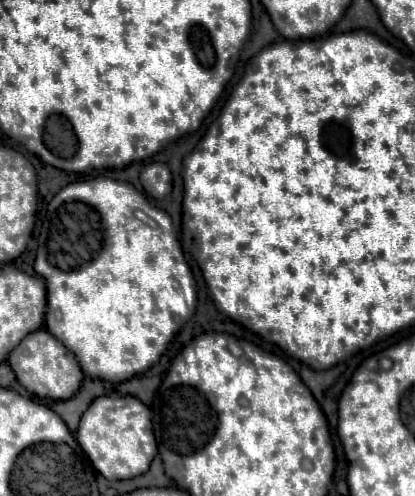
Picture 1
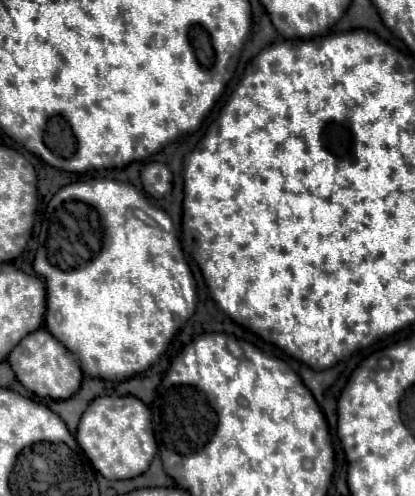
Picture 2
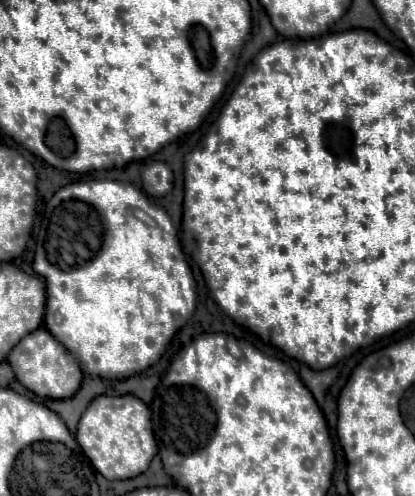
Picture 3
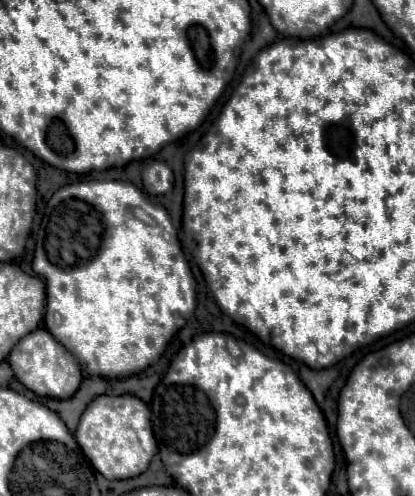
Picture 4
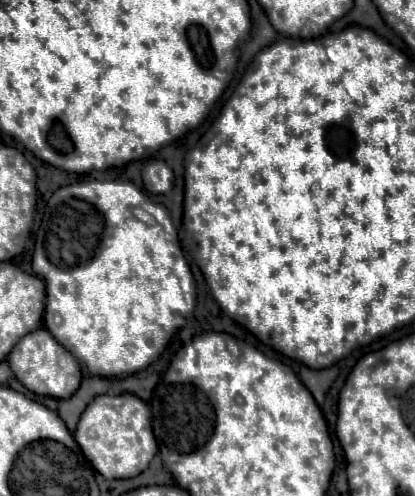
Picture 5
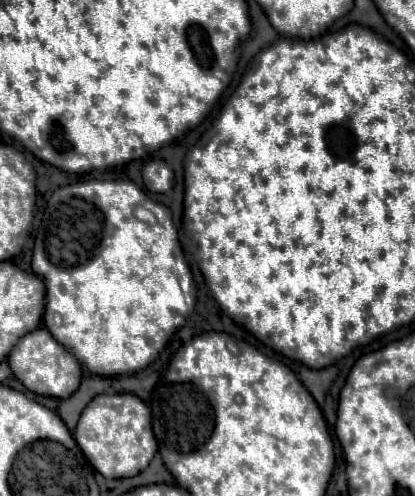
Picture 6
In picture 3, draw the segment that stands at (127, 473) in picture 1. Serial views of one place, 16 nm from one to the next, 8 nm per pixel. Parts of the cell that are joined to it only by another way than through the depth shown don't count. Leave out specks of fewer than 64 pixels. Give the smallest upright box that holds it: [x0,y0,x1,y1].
[76,396,156,480]

